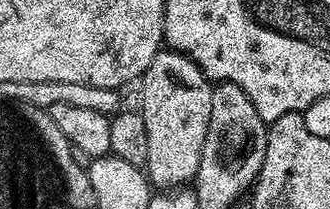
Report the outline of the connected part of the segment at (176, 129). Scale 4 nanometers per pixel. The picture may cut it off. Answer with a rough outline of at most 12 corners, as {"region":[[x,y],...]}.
{"region":[[159,49],[140,77],[147,177],[198,175],[213,85]]}

